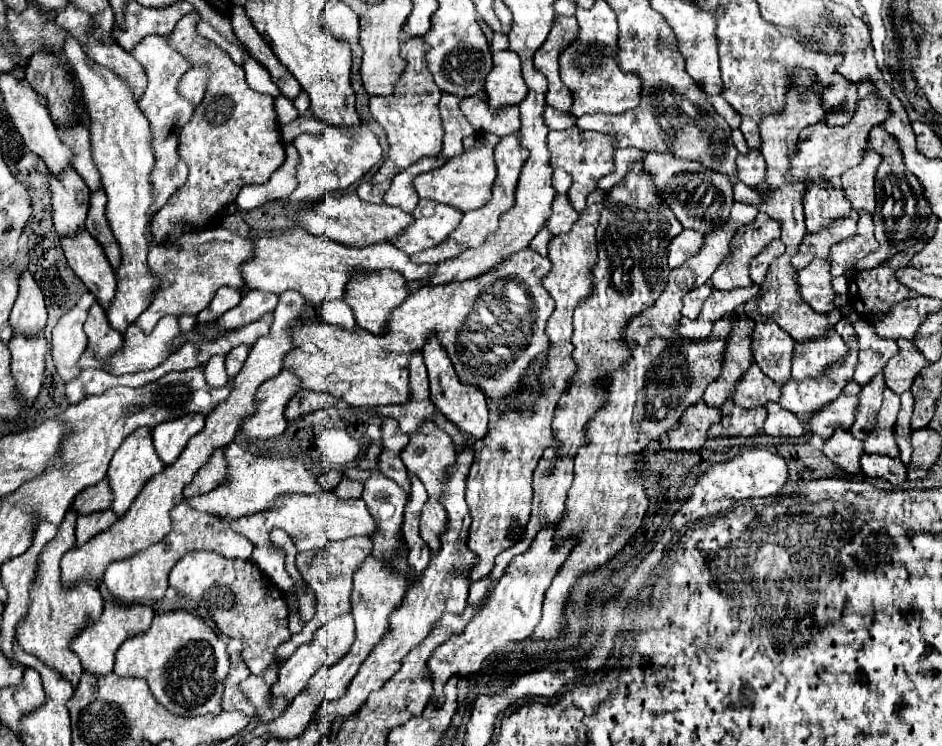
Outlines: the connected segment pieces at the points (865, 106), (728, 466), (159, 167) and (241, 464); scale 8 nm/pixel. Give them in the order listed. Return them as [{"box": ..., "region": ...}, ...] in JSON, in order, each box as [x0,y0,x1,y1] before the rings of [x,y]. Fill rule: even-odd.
[{"box":[787,82,891,180],"region":[[[869,82],[859,86],[857,94],[857,114],[853,116],[851,124],[845,128],[829,128],[825,122],[819,122],[815,126],[805,128],[799,134],[799,154],[791,160],[791,174],[787,180],[799,180],[799,178],[813,178],[819,180],[821,176],[827,176],[831,180],[839,180],[839,176],[851,168],[857,166],[859,160],[863,160],[863,154],[869,148],[869,130],[873,126],[883,124],[883,120],[891,114],[889,102],[879,96],[879,90],[873,88]]]},{"box":[670,448,789,533],"region":[[[765,448],[745,450],[743,454],[737,454],[733,460],[729,460],[725,464],[715,464],[709,474],[703,474],[703,478],[693,488],[689,502],[681,506],[681,510],[675,514],[673,522],[670,522],[670,532],[675,533],[675,528],[682,528],[689,522],[695,522],[695,520],[701,520],[707,516],[715,516],[721,510],[727,510],[741,500],[777,496],[787,486],[787,482],[789,482],[789,470],[781,456],[775,456]]]},{"box":[131,36,195,216],"region":[[[159,36],[143,38],[141,46],[137,46],[135,52],[131,52],[131,56],[145,68],[147,78],[149,78],[147,90],[139,98],[139,108],[143,110],[145,118],[149,120],[151,134],[153,134],[155,164],[150,178],[154,202],[149,209],[149,216],[152,216],[163,207],[163,202],[167,202],[187,182],[187,164],[179,156],[177,148],[179,148],[179,132],[181,132],[183,124],[187,124],[191,120],[191,116],[195,112],[195,104],[185,100],[177,92],[177,84],[183,78],[183,74],[191,68],[191,64],[177,50],[173,50],[165,38],[159,38]]]},{"box":[187,442,323,518],"region":[[[237,442],[229,444],[225,448],[225,458],[229,462],[229,478],[211,494],[201,494],[199,498],[187,500],[193,508],[215,514],[221,518],[243,518],[257,512],[271,510],[279,496],[283,494],[323,494],[323,488],[319,486],[317,478],[307,470],[301,458],[267,458],[267,456],[255,456],[245,452]]]}]

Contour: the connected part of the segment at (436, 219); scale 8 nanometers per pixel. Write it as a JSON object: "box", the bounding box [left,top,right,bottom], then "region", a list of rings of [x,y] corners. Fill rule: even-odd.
{"box":[395,200,463,254],"region":[[[419,200],[417,208],[413,210],[413,218],[415,222],[411,224],[411,230],[407,230],[407,234],[403,234],[403,238],[399,238],[395,244],[407,254],[435,248],[445,242],[455,226],[459,226],[463,212],[447,204]]]}

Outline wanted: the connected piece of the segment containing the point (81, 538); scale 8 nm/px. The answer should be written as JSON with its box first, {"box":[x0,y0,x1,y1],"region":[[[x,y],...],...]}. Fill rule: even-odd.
{"box":[75,510,117,546],"region":[[[103,510],[99,514],[89,514],[89,516],[77,516],[77,526],[75,526],[77,546],[83,546],[103,530],[109,530],[115,522],[117,518],[115,514],[111,514],[111,510]]]}

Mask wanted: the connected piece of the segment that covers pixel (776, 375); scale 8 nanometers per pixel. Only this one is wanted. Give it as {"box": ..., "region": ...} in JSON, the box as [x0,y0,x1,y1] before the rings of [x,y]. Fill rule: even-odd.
{"box":[755,322,795,384],"region":[[[757,322],[755,328],[755,364],[777,384],[789,382],[795,340],[775,322]],[[759,346],[759,348],[757,348]]]}

